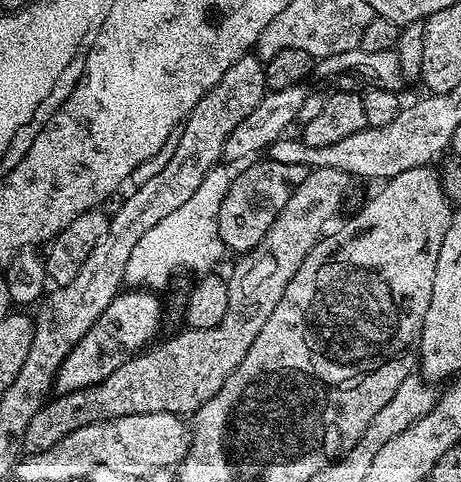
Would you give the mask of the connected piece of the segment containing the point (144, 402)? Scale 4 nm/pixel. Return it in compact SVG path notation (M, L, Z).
M318 166L309 169L306 180L302 180L302 184L290 196L290 200L286 200L286 208L278 212L266 236L262 236L262 240L252 250L247 250L245 254L235 259L236 267L233 268L232 275L227 275L226 278L230 304L226 304L226 316L222 316L222 324L209 330L184 328L181 334L174 335L165 346L160 346L157 350L149 349L147 352L140 352L129 358L126 364L122 364L122 368L106 376L104 382L97 382L91 389L53 397L53 402L45 401L41 407L44 414L60 414L60 418L52 418L52 426L32 426L32 434L23 434L22 438L32 438L32 446L40 446L40 442L44 442L48 434L52 434L52 438L59 442L70 432L91 424L97 415L107 420L131 414L157 414L158 412L177 416L195 414L202 404L206 404L206 400L213 398L218 388L222 388L222 384L226 384L226 380L238 368L238 364L246 360L246 352L250 352L250 344L254 344L254 336L262 332L266 320L270 320L274 308L278 308L278 300L282 300L286 292L286 284L294 280L294 272L302 268L302 260L306 260L306 256L316 247L316 243L325 233L324 225L339 208L340 201L344 198L344 185L348 181L350 181L350 175L338 168Z

